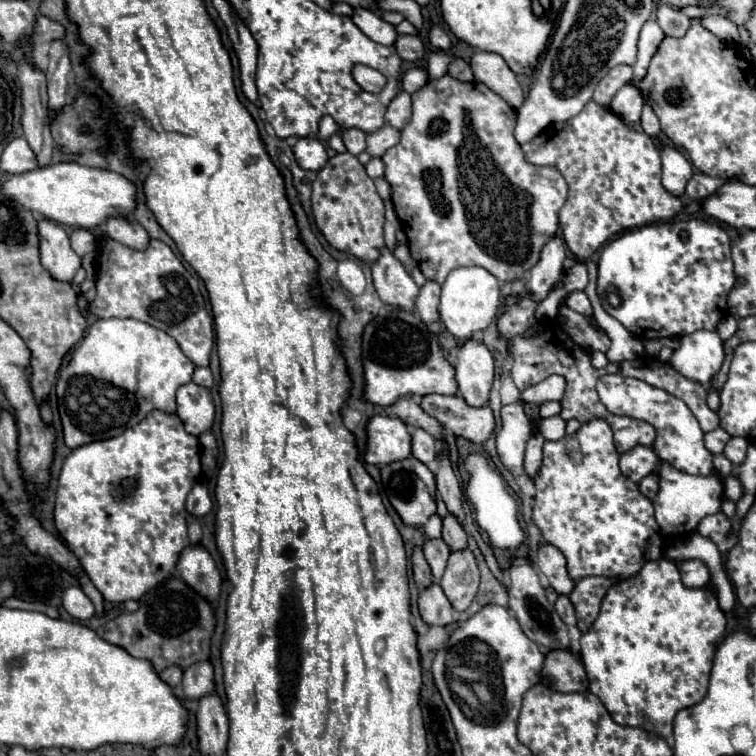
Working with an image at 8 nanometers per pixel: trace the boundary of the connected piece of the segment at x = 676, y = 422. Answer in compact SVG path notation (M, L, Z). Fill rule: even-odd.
M603 375L596 384L599 399L613 415L627 415L635 419L643 419L657 429L657 439L653 443L655 453L661 459L667 459L675 469L691 473L691 475L711 475L713 471L713 455L703 447L703 431L689 411L689 407L669 395L665 389L651 387L645 381L623 377L623 375Z

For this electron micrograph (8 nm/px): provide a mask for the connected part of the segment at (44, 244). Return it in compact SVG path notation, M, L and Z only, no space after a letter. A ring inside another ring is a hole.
M39 221L41 235L41 265L57 281L71 283L73 275L81 267L81 257L71 249L69 235L61 225L53 221Z

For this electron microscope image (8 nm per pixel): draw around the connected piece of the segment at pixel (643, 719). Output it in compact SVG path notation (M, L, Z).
M669 559L645 563L637 575L619 581L607 591L599 617L581 635L581 661L591 683L591 693L603 701L615 723L641 727L669 739L675 715L681 709L697 705L707 695L715 647L723 639L725 627L725 615L713 593L707 589L687 589L681 583L677 565Z

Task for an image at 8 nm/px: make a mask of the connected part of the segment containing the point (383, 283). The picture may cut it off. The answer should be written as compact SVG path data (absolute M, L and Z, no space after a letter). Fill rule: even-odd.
M387 247L381 251L379 261L371 265L371 271L375 289L383 303L405 311L415 311L419 287Z

